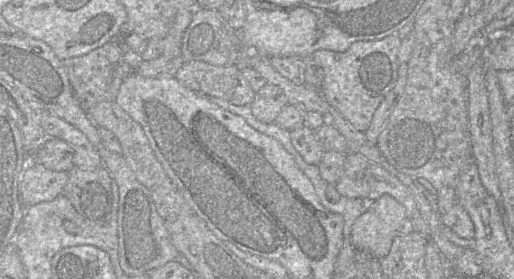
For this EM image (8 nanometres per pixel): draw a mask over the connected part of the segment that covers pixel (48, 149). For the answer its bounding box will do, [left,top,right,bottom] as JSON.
[33,137,73,172]

